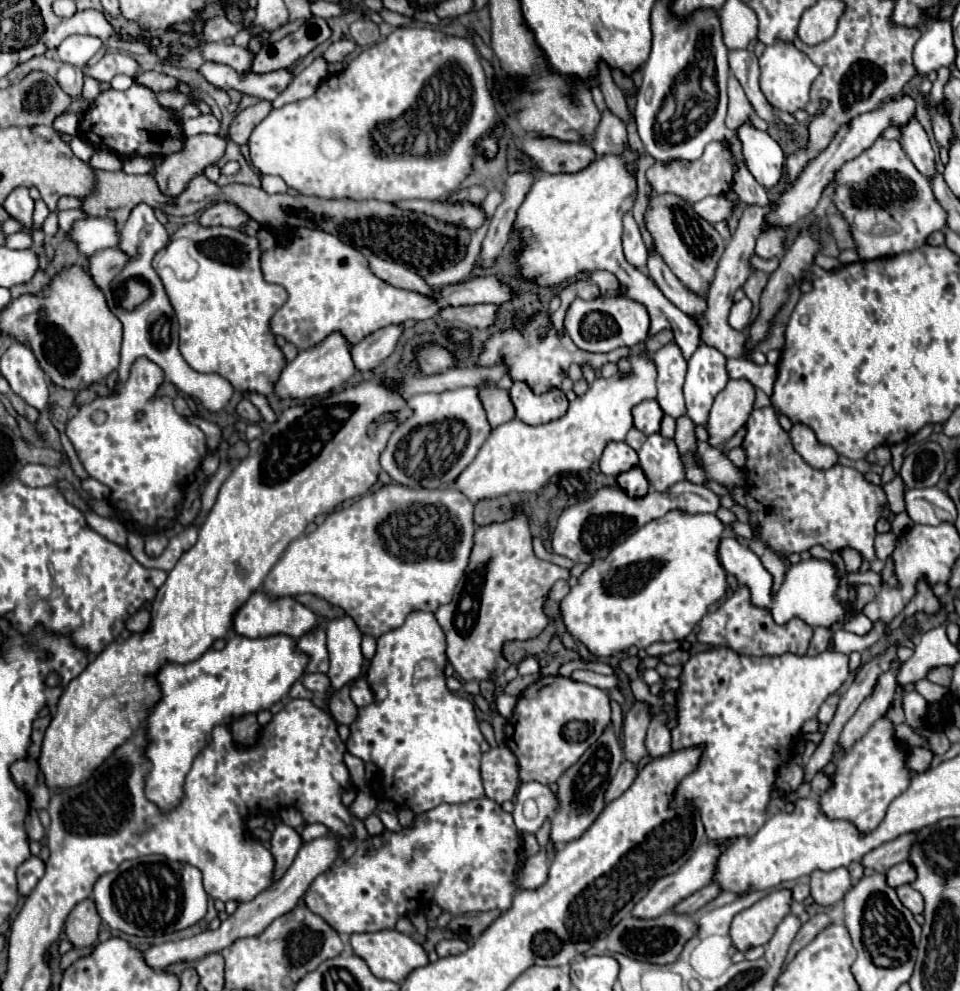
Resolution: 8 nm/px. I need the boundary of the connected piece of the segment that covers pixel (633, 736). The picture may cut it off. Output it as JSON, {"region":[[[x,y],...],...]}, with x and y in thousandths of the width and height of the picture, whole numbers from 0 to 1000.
{"region":[[[661,709],[649,728],[649,762],[651,768],[666,772],[674,764],[672,742],[676,734],[674,709]]]}

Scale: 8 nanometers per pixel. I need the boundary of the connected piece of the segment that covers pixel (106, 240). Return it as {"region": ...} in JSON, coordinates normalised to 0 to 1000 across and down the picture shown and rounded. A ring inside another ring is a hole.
{"region":[[[91,219],[86,223],[80,223],[72,237],[80,245],[82,253],[91,259],[124,245],[122,225],[114,219]]]}

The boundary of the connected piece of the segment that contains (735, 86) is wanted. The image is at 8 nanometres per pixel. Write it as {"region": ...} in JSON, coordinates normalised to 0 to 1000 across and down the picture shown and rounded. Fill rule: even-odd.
{"region":[[[761,76],[759,78],[759,114],[757,114],[757,128],[759,130],[768,130],[774,122],[782,120],[786,128],[791,130],[799,130],[799,124],[795,120],[791,120],[784,112],[784,108],[780,106],[774,88],[770,86],[770,82]]]}

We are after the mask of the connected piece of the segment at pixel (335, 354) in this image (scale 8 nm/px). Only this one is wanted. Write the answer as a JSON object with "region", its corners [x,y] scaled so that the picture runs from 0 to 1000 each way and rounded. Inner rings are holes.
{"region":[[[347,336],[336,346],[320,354],[314,354],[303,366],[297,368],[297,372],[293,374],[286,386],[284,399],[289,403],[322,403],[322,401],[339,399],[349,391],[355,391],[368,376],[370,376],[370,370],[364,358],[364,346],[353,336]]]}

